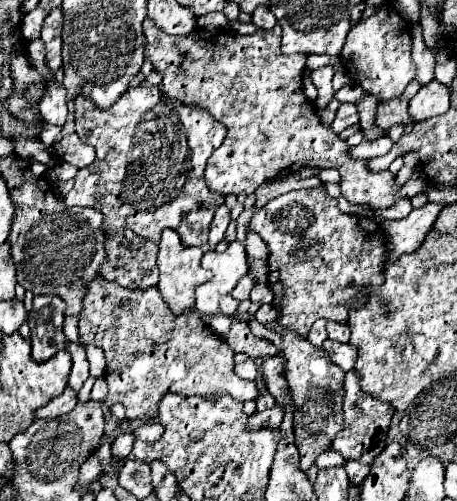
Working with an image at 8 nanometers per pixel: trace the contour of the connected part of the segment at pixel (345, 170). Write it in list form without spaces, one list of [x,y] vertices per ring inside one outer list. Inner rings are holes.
[[[148,17],[144,19],[144,35],[146,35],[146,43],[148,43],[148,45],[146,45],[146,59],[154,65],[156,71],[160,71],[160,73],[164,75],[164,81],[160,83],[160,91],[162,91],[164,95],[172,97],[172,99],[178,99],[178,101],[186,103],[186,105],[198,105],[198,107],[210,111],[210,113],[214,115],[214,119],[220,121],[220,123],[224,123],[226,129],[228,129],[228,135],[226,135],[226,139],[224,139],[224,145],[212,153],[212,157],[210,157],[210,161],[208,161],[208,165],[206,165],[206,183],[208,183],[208,187],[214,189],[214,191],[220,191],[220,193],[224,193],[224,195],[230,195],[230,193],[234,193],[234,195],[248,193],[248,195],[250,195],[250,193],[254,193],[264,181],[270,181],[270,179],[278,179],[278,177],[290,175],[294,167],[296,167],[296,171],[300,171],[302,167],[310,167],[310,169],[316,169],[316,167],[330,167],[330,169],[338,169],[338,171],[340,171],[340,175],[342,175],[342,181],[340,181],[342,195],[344,195],[350,203],[354,203],[354,205],[366,205],[366,207],[370,207],[370,209],[388,209],[388,207],[392,207],[392,205],[394,205],[398,199],[402,199],[402,197],[414,197],[414,195],[422,193],[424,187],[426,187],[426,175],[414,173],[414,175],[404,183],[404,189],[402,189],[402,187],[396,185],[396,177],[394,177],[390,171],[376,173],[376,171],[372,171],[372,169],[368,167],[368,161],[366,161],[366,159],[352,159],[349,156],[348,151],[350,151],[350,147],[348,147],[348,143],[342,141],[342,139],[332,131],[332,127],[324,127],[324,125],[322,125],[316,105],[314,105],[312,101],[308,101],[306,95],[302,93],[302,71],[304,71],[304,67],[306,67],[306,55],[282,55],[282,51],[280,51],[280,31],[282,31],[282,29],[276,25],[274,29],[268,29],[268,31],[266,31],[266,29],[258,29],[256,33],[244,35],[244,37],[242,37],[242,35],[234,35],[234,33],[218,33],[218,31],[214,31],[214,29],[212,29],[212,31],[208,31],[208,29],[196,29],[196,31],[192,31],[190,35],[176,35],[176,37],[174,37],[174,35],[166,35],[166,33],[164,33],[160,27],[156,27]]]

